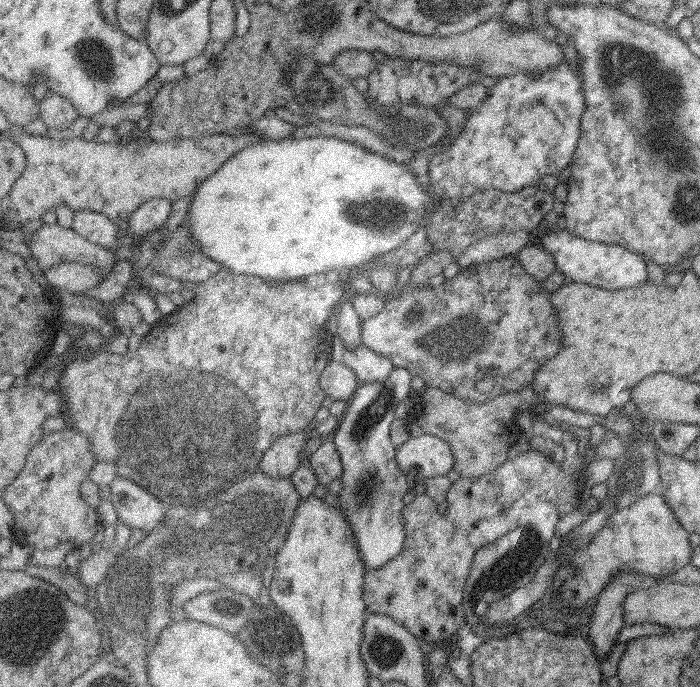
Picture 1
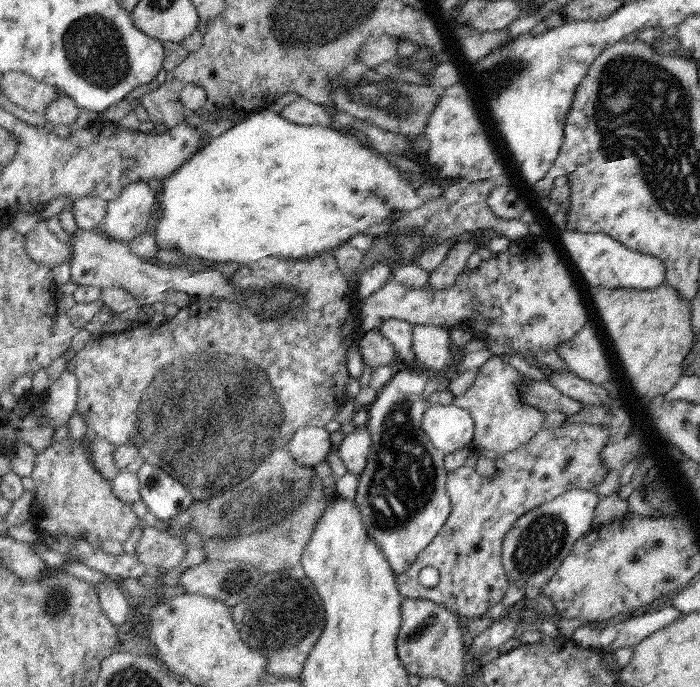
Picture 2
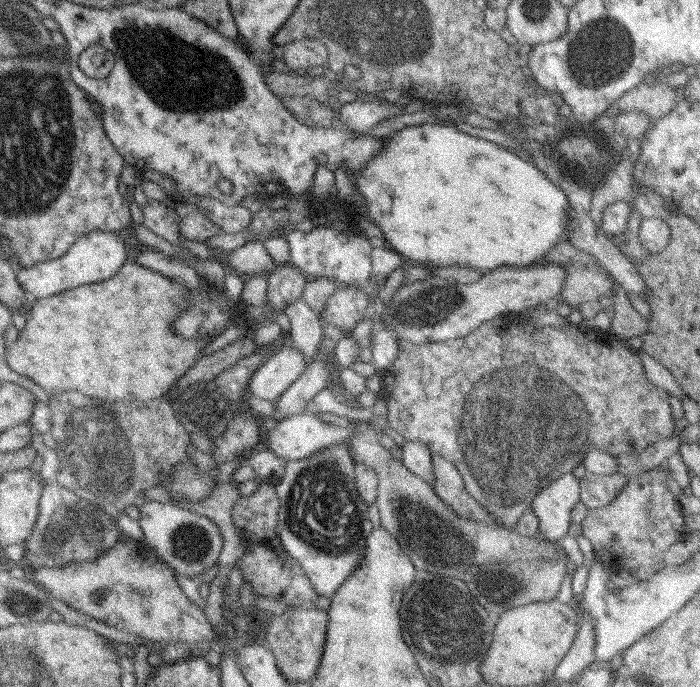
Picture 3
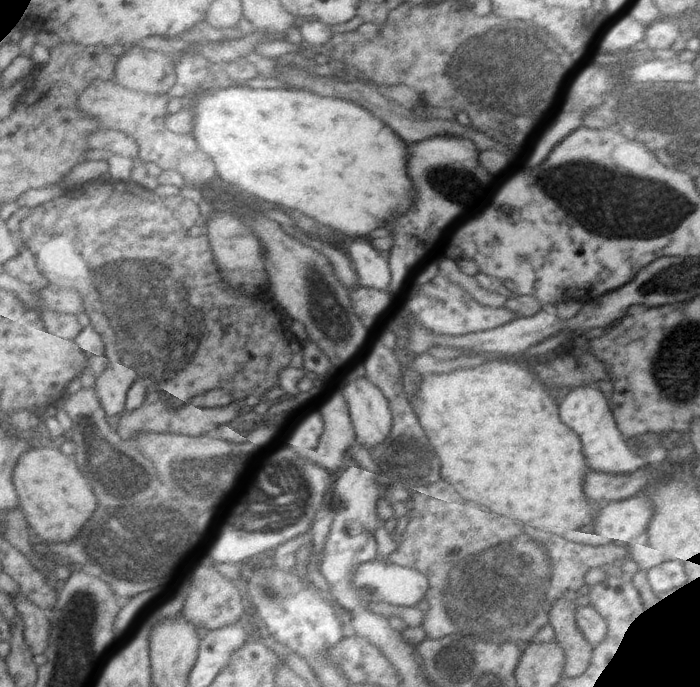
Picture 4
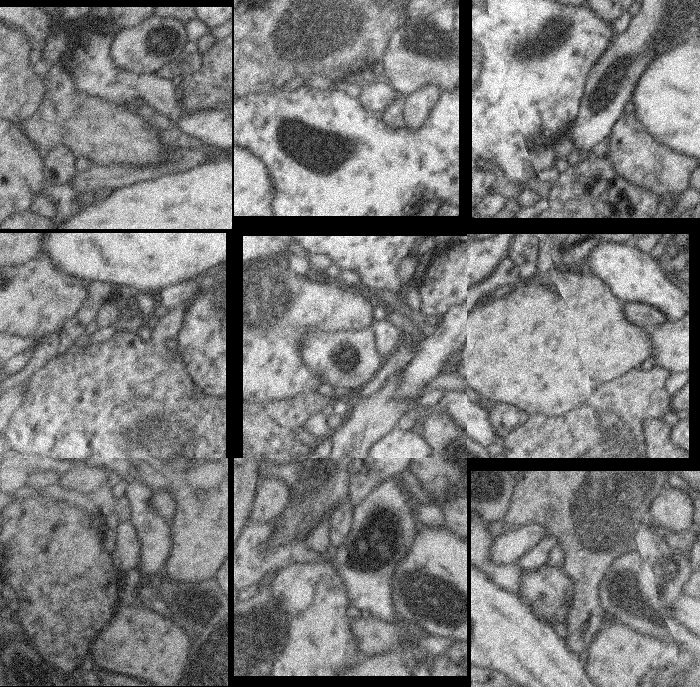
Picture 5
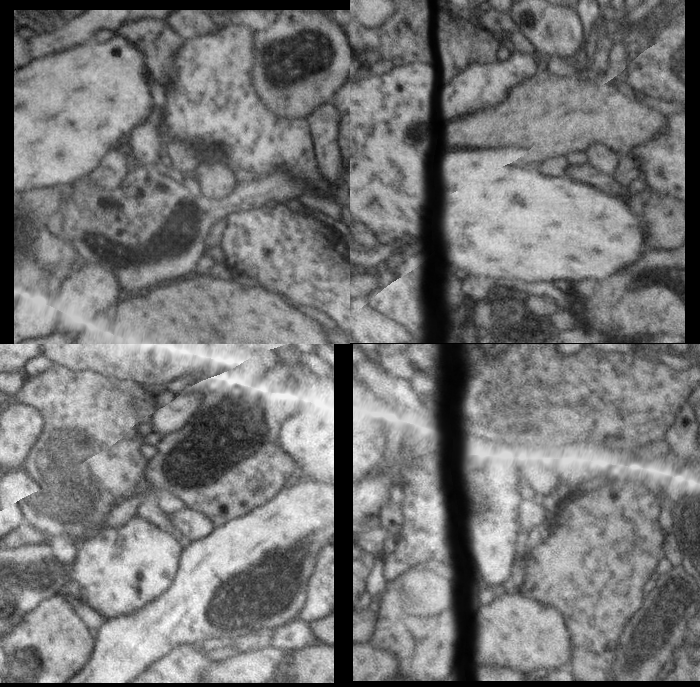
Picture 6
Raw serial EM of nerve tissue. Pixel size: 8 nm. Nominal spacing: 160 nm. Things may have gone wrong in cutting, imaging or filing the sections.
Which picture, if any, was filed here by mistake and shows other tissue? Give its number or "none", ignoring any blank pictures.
none

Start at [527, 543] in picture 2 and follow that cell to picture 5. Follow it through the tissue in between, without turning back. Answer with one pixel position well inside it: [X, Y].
[507, 548]

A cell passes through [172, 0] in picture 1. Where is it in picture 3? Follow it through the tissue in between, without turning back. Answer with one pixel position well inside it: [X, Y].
[532, 17]

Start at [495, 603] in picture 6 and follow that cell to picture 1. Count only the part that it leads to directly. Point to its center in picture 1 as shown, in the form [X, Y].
[206, 672]

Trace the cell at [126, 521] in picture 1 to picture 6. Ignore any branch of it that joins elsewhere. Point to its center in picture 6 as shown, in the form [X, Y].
[478, 507]

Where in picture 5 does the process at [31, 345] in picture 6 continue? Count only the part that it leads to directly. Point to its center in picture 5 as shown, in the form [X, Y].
[679, 344]

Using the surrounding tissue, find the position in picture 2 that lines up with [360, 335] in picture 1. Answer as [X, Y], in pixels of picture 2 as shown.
[399, 308]

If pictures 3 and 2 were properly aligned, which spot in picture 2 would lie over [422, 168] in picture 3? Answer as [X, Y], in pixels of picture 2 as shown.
[272, 168]

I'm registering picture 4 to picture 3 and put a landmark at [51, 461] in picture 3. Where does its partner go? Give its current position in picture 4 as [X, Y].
[537, 610]

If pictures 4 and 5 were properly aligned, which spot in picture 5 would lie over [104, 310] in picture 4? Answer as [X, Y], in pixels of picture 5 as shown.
[130, 463]

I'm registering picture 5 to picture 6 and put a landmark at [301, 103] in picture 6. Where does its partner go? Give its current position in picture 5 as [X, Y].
[444, 100]

